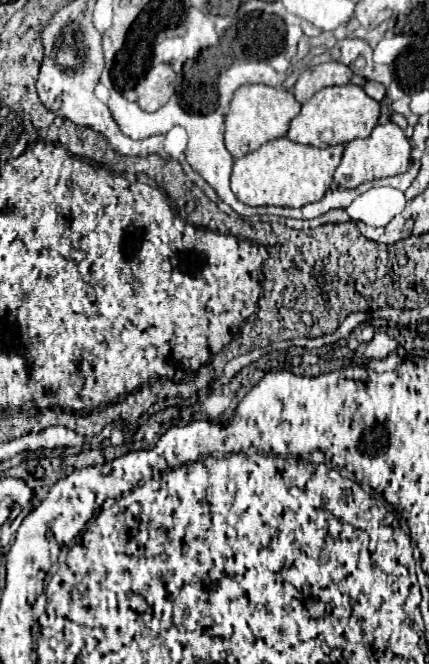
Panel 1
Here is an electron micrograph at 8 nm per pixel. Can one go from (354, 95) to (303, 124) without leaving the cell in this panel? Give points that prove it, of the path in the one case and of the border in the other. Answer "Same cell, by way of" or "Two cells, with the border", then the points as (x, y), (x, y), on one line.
Same cell, by way of (328, 115)

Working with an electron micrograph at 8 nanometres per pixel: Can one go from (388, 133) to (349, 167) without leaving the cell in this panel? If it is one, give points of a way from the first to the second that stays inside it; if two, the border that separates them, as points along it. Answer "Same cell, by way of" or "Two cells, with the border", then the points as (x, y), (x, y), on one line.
Same cell, by way of (371, 152)

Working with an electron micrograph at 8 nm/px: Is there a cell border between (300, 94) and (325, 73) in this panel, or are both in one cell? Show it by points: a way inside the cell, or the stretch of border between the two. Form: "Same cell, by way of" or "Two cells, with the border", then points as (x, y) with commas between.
Same cell, by way of (311, 81)

